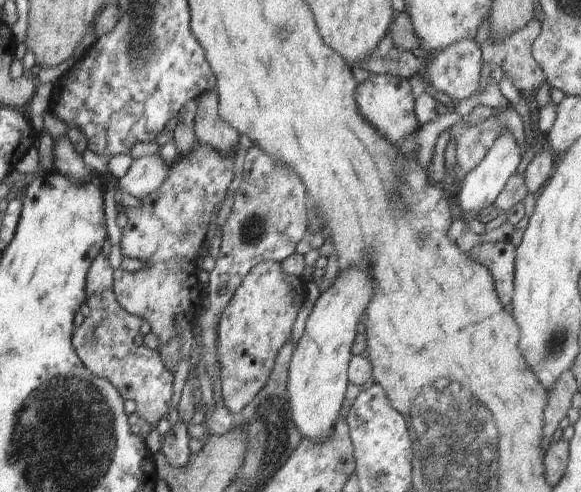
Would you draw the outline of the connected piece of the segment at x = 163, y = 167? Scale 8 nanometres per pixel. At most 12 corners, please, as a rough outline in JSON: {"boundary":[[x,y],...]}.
{"boundary":[[160,151],[132,159],[118,194],[146,197],[166,181]]}

